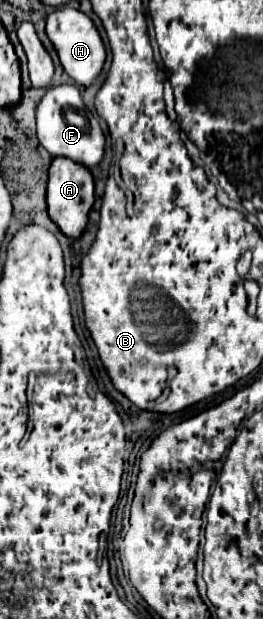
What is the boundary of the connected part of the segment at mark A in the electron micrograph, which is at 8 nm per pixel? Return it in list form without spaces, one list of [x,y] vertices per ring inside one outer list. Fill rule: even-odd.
[[[56,157],[50,165],[46,201],[48,201],[48,215],[60,227],[60,231],[70,239],[82,237],[86,223],[88,223],[88,213],[94,205],[94,181],[92,181],[88,167],[72,161],[72,159]]]

